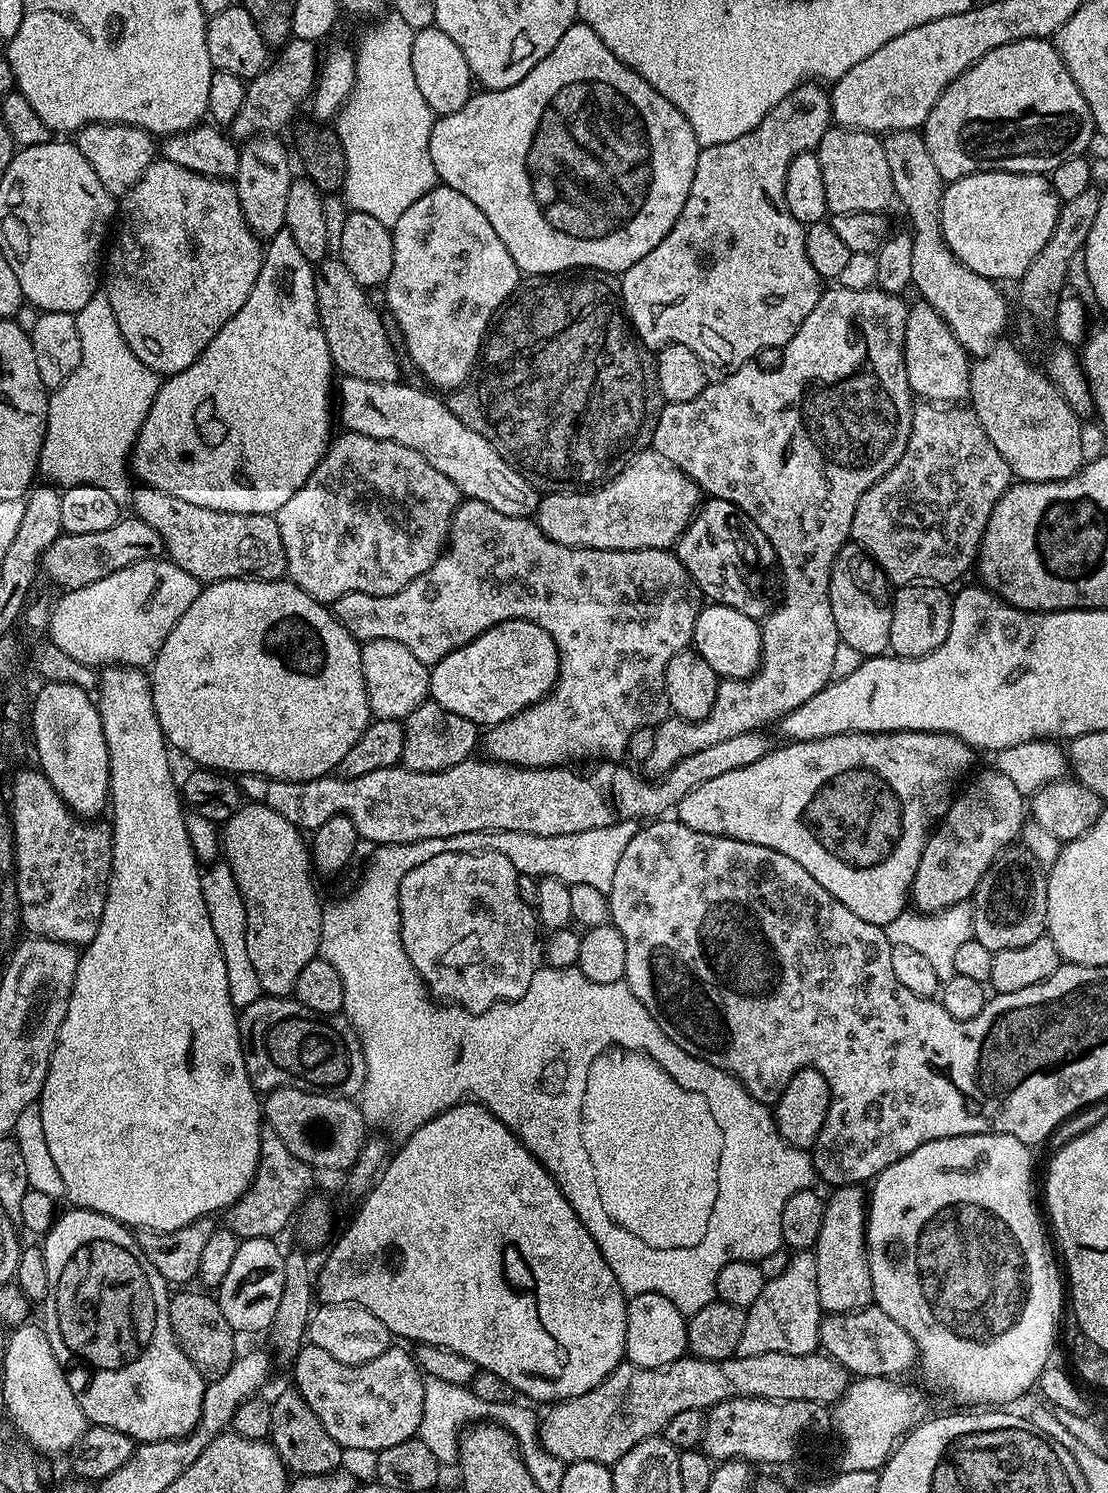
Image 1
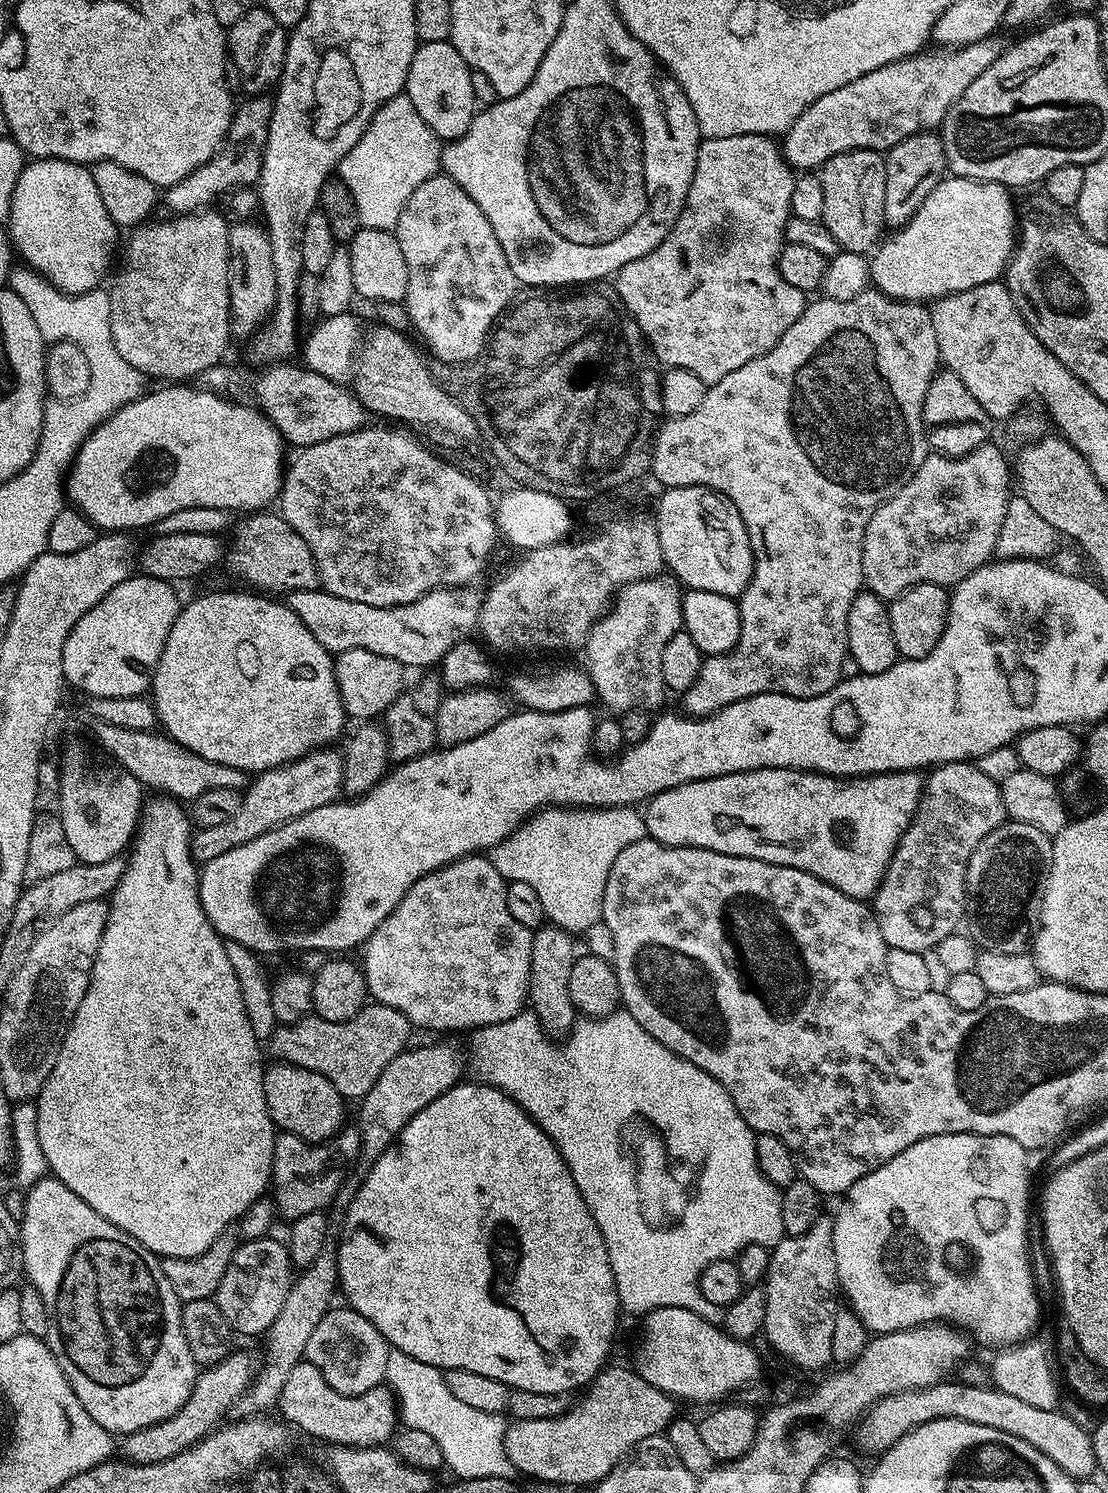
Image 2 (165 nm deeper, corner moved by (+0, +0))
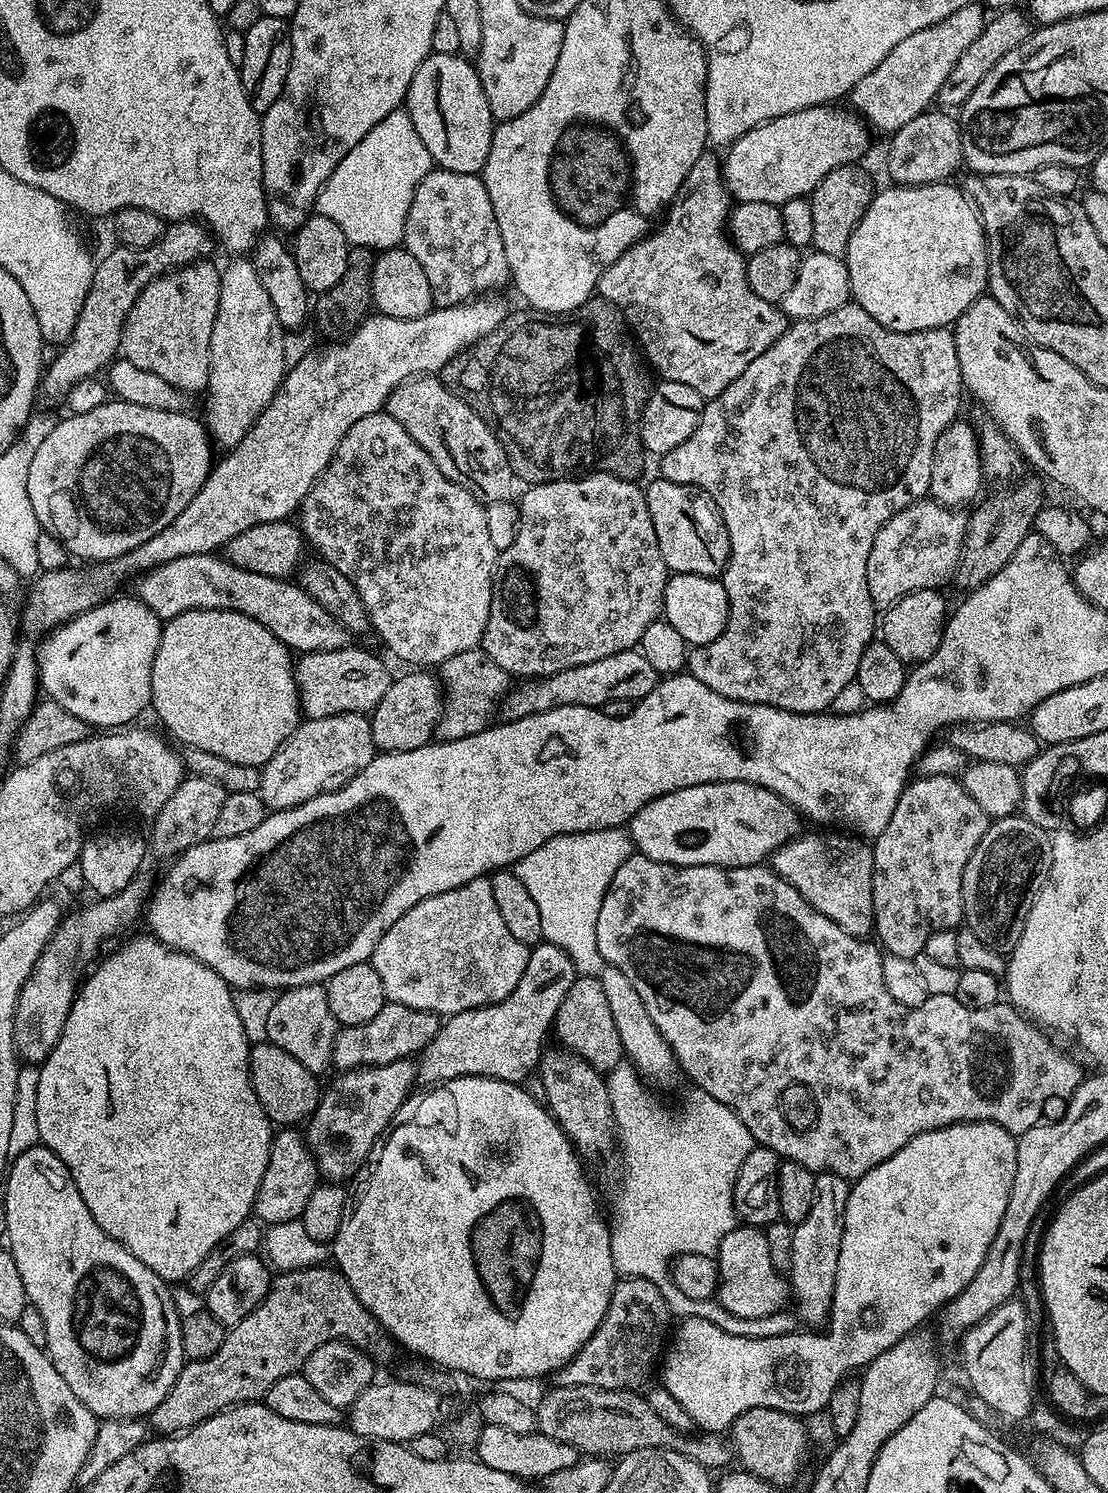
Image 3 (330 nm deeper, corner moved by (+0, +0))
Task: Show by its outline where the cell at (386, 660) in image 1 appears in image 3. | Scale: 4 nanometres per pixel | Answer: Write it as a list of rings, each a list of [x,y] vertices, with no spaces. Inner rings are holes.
[[[355,646],[325,652],[305,652],[295,661],[294,671],[296,688],[300,691],[300,707],[309,720],[344,716],[348,712],[371,713],[378,706],[378,702],[382,702],[382,694],[386,694],[394,679],[393,673],[388,673],[387,666],[374,653]]]

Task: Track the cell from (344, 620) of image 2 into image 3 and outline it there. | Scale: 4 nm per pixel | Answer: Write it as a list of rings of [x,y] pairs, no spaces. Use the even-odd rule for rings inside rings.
[[[190,554],[186,558],[174,558],[162,566],[150,569],[139,577],[138,599],[150,606],[161,621],[173,620],[191,608],[198,610],[230,610],[262,622],[274,638],[278,638],[293,653],[325,652],[347,648],[350,633],[310,594],[306,594],[299,583],[291,579],[279,580],[266,574],[254,574],[234,566],[220,554]]]

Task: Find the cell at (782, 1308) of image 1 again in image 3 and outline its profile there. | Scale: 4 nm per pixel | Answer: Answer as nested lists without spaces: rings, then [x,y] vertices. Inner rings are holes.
[[[821,1172],[814,1182],[814,1202],[810,1214],[793,1227],[793,1262],[790,1271],[790,1296],[796,1300],[794,1312],[801,1321],[820,1324],[829,1319],[832,1291],[838,1274],[838,1254],[842,1246],[844,1211],[850,1191],[849,1181],[833,1172]]]

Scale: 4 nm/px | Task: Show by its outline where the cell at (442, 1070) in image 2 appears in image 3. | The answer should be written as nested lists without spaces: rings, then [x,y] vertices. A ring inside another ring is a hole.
[[[541,942],[529,951],[528,965],[518,982],[518,986],[502,1002],[487,1004],[481,1008],[462,1010],[458,1014],[447,1017],[441,1023],[438,1034],[431,1040],[418,1056],[418,1080],[424,1086],[440,1086],[445,1080],[462,1078],[463,1076],[490,1076],[494,1080],[520,1084],[528,1075],[537,1071],[540,1057],[545,1051],[544,1039],[550,1036],[558,1006],[562,1006],[562,998],[574,986],[578,969],[572,965],[568,957],[567,947],[556,942]]]

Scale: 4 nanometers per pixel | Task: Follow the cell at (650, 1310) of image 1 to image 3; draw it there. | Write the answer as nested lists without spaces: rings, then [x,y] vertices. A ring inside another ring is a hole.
[[[689,1316],[677,1324],[680,1325],[677,1328],[675,1325],[662,1356],[662,1386],[682,1402],[693,1425],[704,1432],[720,1434],[731,1429],[737,1415],[751,1408],[773,1408],[793,1414],[823,1413],[830,1402],[830,1394],[841,1384],[842,1378],[857,1371],[854,1360],[846,1360],[836,1352],[836,1331],[831,1327],[824,1336],[817,1338],[816,1344],[808,1344],[808,1336],[803,1330],[780,1337],[750,1338],[728,1334],[713,1323],[703,1321],[700,1316]]]

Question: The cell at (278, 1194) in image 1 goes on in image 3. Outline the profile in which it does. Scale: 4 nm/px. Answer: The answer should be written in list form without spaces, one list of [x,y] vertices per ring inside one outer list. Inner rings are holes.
[[[411,1059],[395,1060],[373,1068],[349,1068],[339,1075],[332,1088],[323,1089],[320,1105],[307,1125],[306,1139],[321,1177],[348,1182],[367,1162],[372,1149],[395,1121],[396,1113],[409,1099],[412,1083],[415,1085],[418,1080],[418,1068]]]

